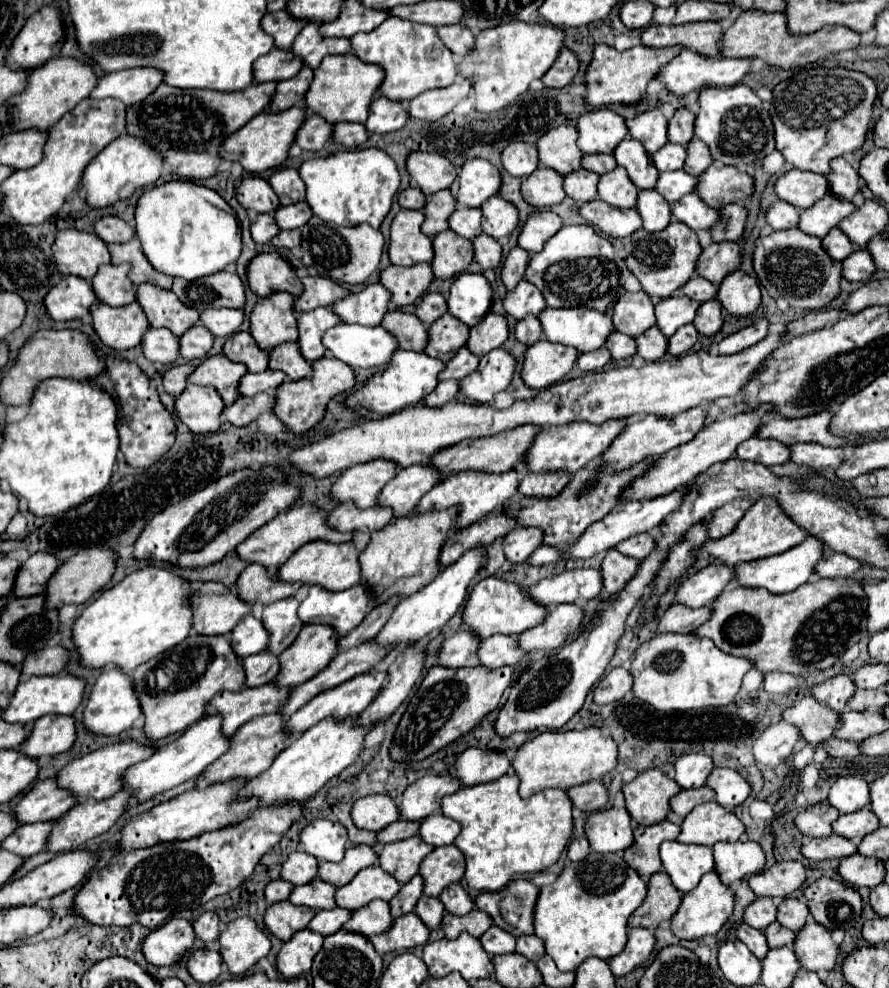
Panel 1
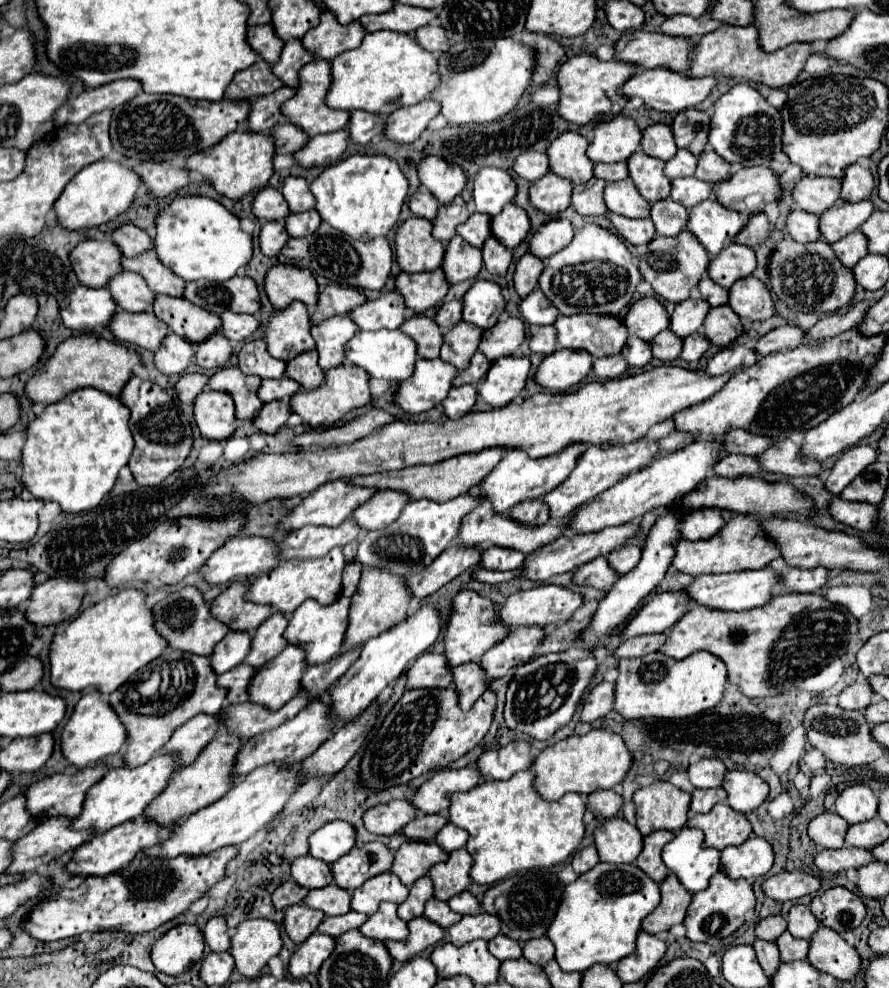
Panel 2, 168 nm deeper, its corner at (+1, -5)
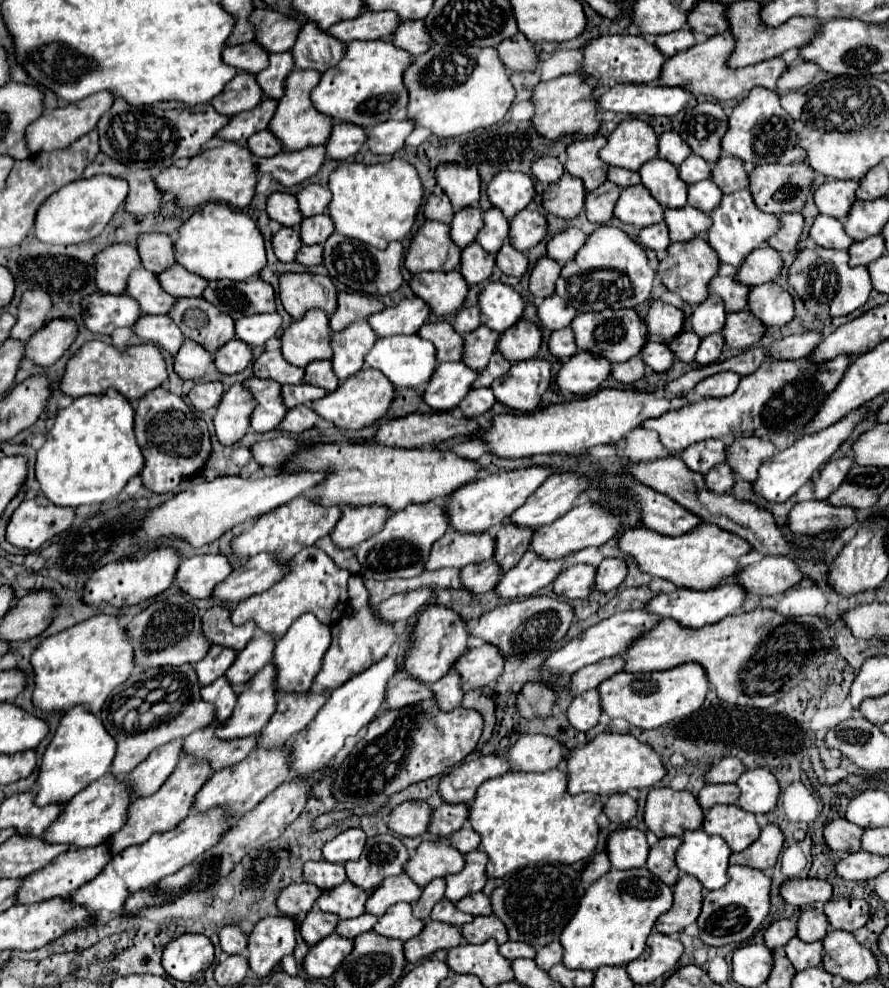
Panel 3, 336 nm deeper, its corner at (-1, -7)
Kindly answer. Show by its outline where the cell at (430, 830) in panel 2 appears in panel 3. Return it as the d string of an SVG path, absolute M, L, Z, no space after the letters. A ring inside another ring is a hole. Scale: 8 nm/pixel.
M442 803L432 813L434 815L432 815L432 821L428 825L428 833L440 835L440 837L448 837L448 835L458 831L466 823L468 807L466 805L448 805L448 803Z

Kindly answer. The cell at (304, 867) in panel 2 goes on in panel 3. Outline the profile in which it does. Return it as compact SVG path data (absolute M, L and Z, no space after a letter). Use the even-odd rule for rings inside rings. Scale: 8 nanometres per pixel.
M308 861L304 865L304 879L308 883L314 883L316 887L320 887L322 891L326 889L334 889L336 885L346 881L346 873L342 865L336 863L328 863L328 861Z

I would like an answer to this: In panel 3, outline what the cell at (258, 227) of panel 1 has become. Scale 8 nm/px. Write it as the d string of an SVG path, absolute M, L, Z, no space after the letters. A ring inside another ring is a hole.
M282 227L278 233L272 235L272 249L274 255L282 261L282 263L290 263L294 261L294 255L298 253L298 247L302 245L298 229L296 227Z

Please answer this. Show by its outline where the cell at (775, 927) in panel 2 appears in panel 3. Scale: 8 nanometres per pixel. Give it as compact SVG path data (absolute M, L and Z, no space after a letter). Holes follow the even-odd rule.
M780 919L770 923L770 927L764 931L764 943L768 949L782 949L794 935L796 935L796 921Z

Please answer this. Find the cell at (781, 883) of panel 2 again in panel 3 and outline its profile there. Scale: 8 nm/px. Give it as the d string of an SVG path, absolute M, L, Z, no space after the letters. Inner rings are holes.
M788 879L780 887L780 895L786 903L802 907L802 905L812 905L816 901L826 903L832 897L832 887L830 883L822 879Z

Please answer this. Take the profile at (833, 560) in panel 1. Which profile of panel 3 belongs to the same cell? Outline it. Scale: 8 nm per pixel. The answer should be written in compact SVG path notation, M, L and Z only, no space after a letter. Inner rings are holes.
M764 557L760 563L744 567L736 581L750 593L770 597L796 587L804 579L800 567L786 557Z

